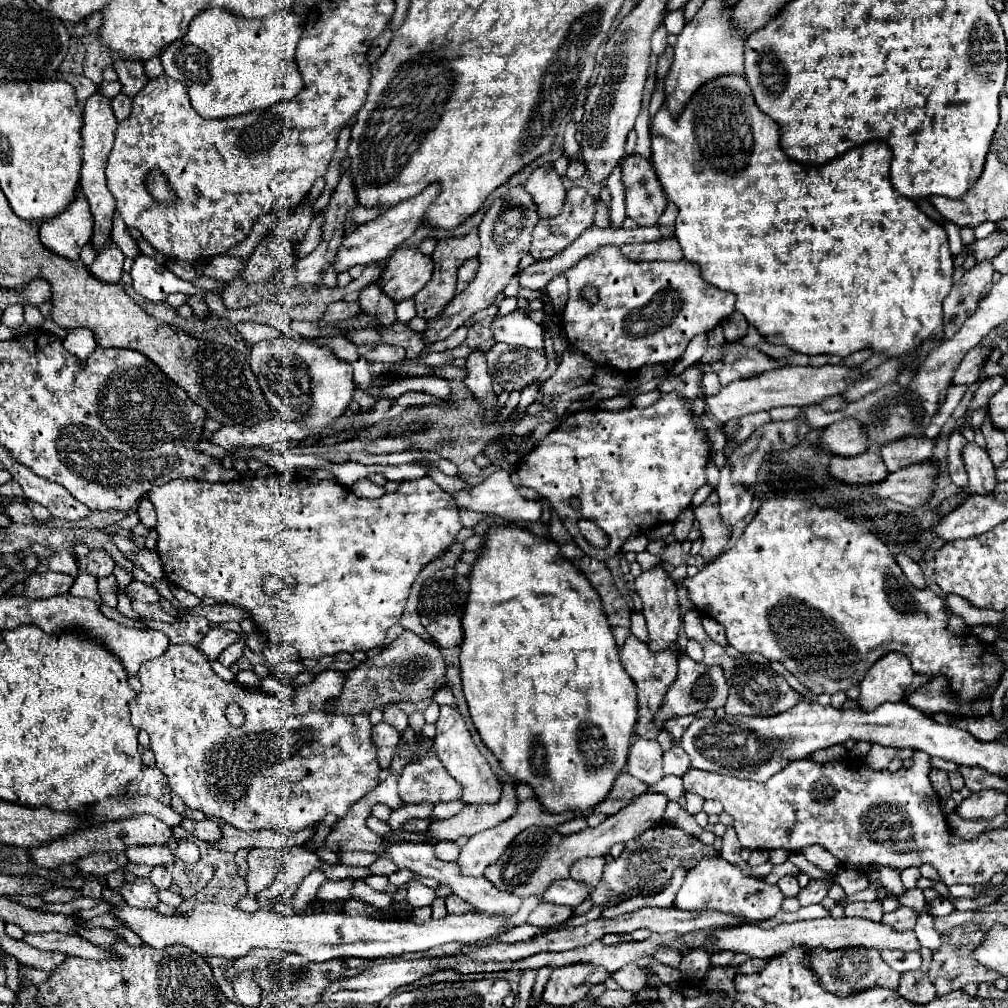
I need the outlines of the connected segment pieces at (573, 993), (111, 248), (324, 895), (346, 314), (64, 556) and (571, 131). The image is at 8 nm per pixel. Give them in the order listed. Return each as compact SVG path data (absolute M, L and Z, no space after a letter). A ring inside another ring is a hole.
M571 963L565 967L557 967L551 973L551 979L545 985L543 1001L555 1007L559 1005L575 1005L581 1001L589 987L601 983L609 977L605 967L597 967L593 963Z
M109 235L109 239L107 239L105 247L99 251L95 263L89 265L89 271L101 281L119 283L121 281L121 271L123 271L123 259L125 259L123 251L119 249L119 245Z
M348 878L341 881L327 879L318 889L317 898L322 901L347 900L353 888L354 879Z
M335 301L327 307L321 323L335 323L335 321L341 321L341 319L349 319L349 317L355 317L359 311L361 311L361 307L359 307L357 301L355 303Z
M63 551L63 553L53 553L47 557L47 567L49 571L57 571L57 573L67 573L67 575L73 575L77 577L77 567L75 567L75 561L71 559L69 551Z
M569 121L567 127L565 127L565 133L563 138L564 153L567 157L575 155L575 151L580 148L580 144L575 141L575 121Z

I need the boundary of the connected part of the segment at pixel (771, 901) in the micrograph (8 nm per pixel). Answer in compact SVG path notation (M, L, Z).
M701 859L701 863L687 871L687 879L677 893L673 907L693 913L719 911L727 915L741 915L743 919L751 921L767 921L783 911L783 899L785 897L781 897L781 891L776 884L745 876L741 872L741 867L727 863L725 859Z

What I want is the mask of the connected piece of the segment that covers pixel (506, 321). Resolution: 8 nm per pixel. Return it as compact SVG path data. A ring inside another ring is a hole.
M515 309L509 315L497 315L491 323L493 339L509 345L523 345L529 349L543 349L543 325L529 319L527 313Z

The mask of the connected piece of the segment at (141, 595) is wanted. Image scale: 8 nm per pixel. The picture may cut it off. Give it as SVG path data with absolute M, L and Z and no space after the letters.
M133 579L125 589L117 589L117 593L125 593L131 601L145 601L145 603L157 603L159 601L159 593L155 591L155 587L145 585L137 579Z

